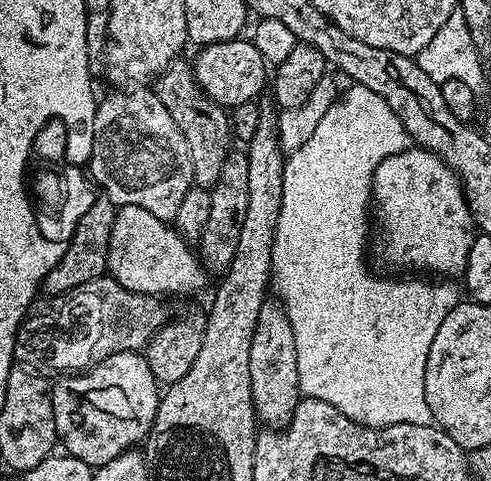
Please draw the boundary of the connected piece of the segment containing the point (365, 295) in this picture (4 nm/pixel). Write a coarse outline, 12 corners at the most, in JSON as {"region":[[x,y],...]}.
{"region":[[355,85],[284,161],[272,250],[301,396],[433,426],[452,281],[364,264],[410,146]]}

